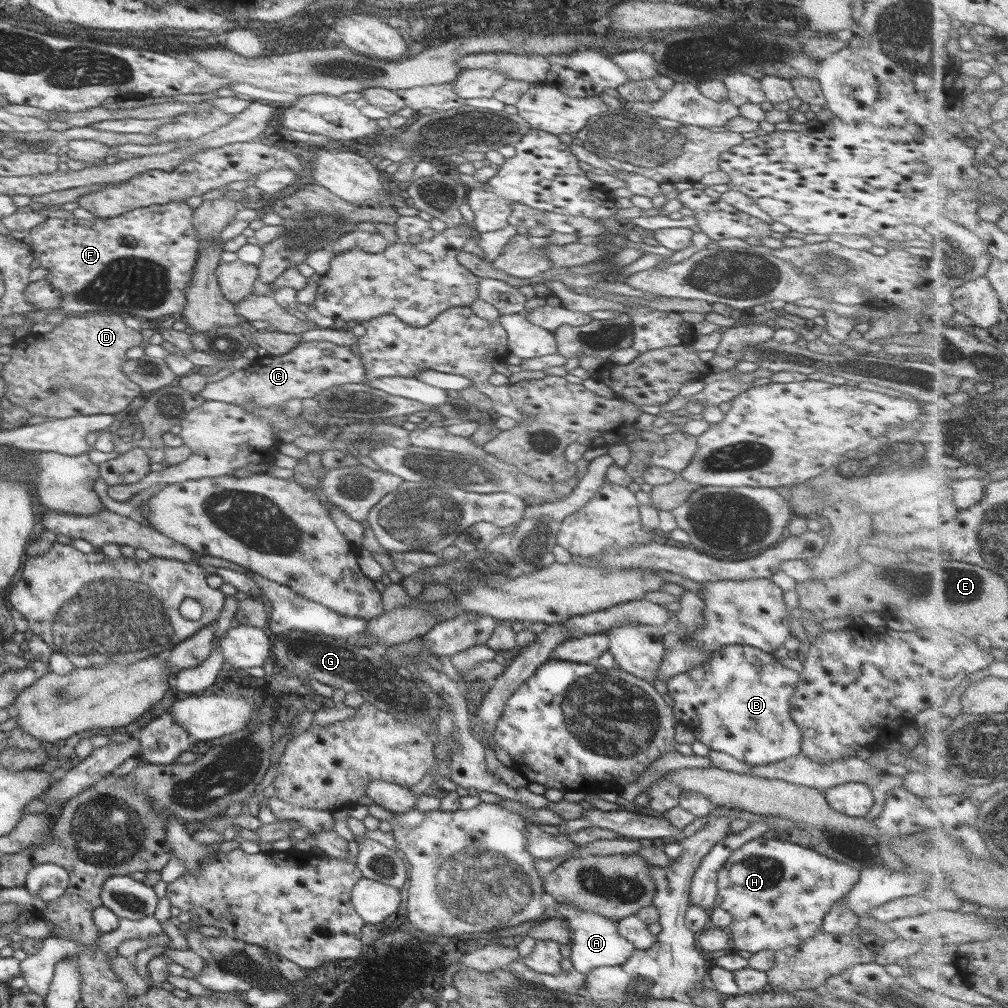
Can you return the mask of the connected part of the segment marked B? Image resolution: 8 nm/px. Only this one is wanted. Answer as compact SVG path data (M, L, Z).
M725 645L719 648L716 648L714 651L711 651L711 657L707 661L703 661L701 665L679 673L664 682L667 687L667 694L671 696L673 700L672 714L676 721L684 725L689 731L693 732L695 741L699 741L701 744L707 746L709 751L722 752L725 753L737 761L741 761L746 765L763 765L771 764L773 762L781 761L793 756L796 756L800 753L800 733L799 730L795 727L795 724L792 724L792 721L788 716L788 706L789 699L793 694L795 684L797 684L798 674L793 671L793 669L787 669L774 659L770 653L763 652L758 648L753 648L751 646L745 645Z

